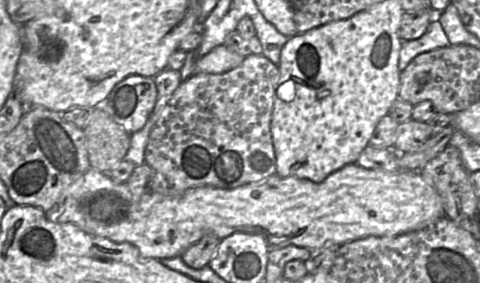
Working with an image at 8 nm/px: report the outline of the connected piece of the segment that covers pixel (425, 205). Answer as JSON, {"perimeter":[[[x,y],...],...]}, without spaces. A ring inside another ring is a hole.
{"perimeter":[[[356,163],[347,164],[342,168],[334,171],[328,175],[322,182],[316,183],[308,179],[301,179],[296,177],[279,177],[276,174],[270,175],[260,181],[248,183],[233,189],[223,189],[215,187],[200,187],[190,189],[180,196],[165,196],[149,190],[130,190],[126,183],[116,183],[107,173],[90,168],[82,177],[75,181],[64,192],[64,202],[58,206],[56,211],[47,213],[47,216],[54,222],[59,223],[72,223],[80,228],[82,231],[99,237],[107,238],[116,243],[128,242],[134,245],[142,256],[151,257],[157,260],[165,258],[174,258],[181,256],[182,253],[192,244],[199,241],[203,236],[212,234],[219,239],[223,239],[232,233],[243,232],[260,234],[268,244],[268,252],[270,249],[279,249],[287,245],[295,245],[307,248],[308,250],[318,250],[328,244],[339,245],[345,242],[354,241],[370,236],[376,237],[391,237],[406,233],[411,233],[424,229],[438,218],[445,216],[442,199],[418,171],[399,170],[396,172],[386,172],[381,170],[366,169],[360,167]]]}

